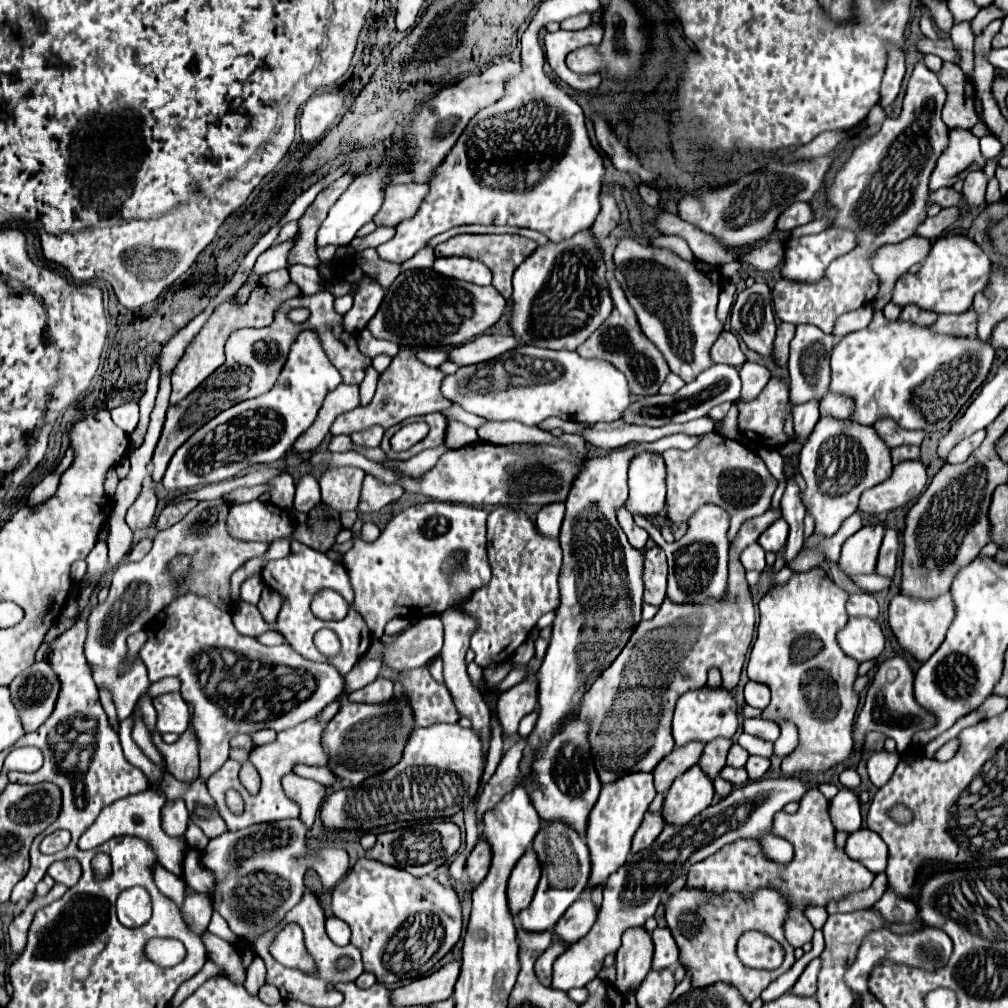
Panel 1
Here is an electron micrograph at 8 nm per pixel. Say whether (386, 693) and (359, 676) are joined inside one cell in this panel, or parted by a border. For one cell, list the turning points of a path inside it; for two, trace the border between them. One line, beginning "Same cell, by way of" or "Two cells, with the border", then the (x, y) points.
Two cells, with the border (346, 699), (348, 695), (351, 694), (351, 692), (361, 690), (361, 688), (364, 688), (365, 686), (372, 684), (378, 678)

